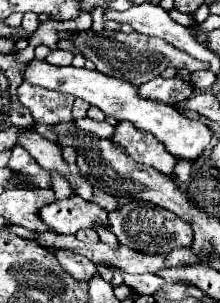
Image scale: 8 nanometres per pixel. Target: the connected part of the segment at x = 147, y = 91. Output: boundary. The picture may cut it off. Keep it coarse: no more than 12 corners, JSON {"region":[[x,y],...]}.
{"region":[[162,76],[138,86],[138,96],[174,104],[192,96],[178,78]]}

